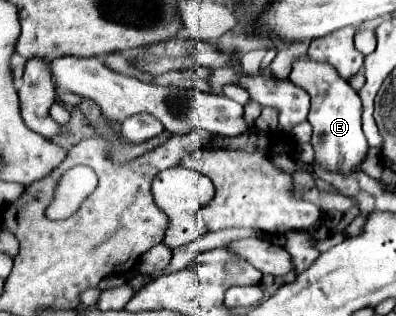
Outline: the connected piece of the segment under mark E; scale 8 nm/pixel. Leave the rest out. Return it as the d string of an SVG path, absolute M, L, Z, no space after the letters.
M310 56L296 58L292 62L292 72L288 78L296 86L304 88L312 98L308 122L314 128L312 134L314 160L324 164L328 170L338 170L338 172L350 172L352 168L360 166L366 156L368 142L364 138L362 122L360 122L362 102L356 90L348 84L348 80L344 80L332 64L316 62Z

